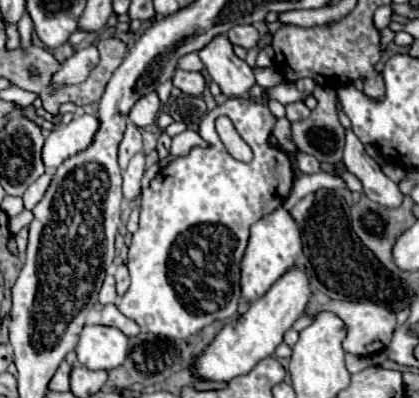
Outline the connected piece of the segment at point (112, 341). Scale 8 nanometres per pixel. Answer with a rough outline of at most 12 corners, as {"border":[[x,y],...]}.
{"border":[[85,325],[77,359],[89,369],[115,369],[127,337],[115,327]]}

